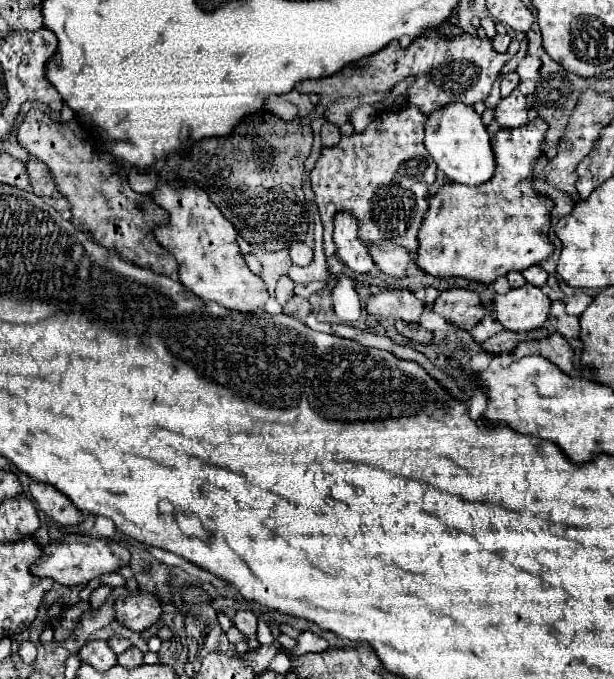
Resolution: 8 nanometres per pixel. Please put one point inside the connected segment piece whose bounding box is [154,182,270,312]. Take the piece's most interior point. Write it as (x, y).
(211, 266)

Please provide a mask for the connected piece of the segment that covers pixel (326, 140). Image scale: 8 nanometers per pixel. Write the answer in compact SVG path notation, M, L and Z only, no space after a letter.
M326 122L322 126L322 146L334 146L334 144L338 144L336 140L340 140L338 126L332 124L332 122Z

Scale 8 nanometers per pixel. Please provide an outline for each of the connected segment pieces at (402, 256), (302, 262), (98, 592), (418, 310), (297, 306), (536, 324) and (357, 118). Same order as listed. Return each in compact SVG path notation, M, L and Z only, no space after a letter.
M370 244L370 254L384 274L396 280L406 278L410 254L404 248L398 248L396 244Z
M292 244L290 246L290 256L292 256L292 262L296 266L308 266L312 262L314 252L306 244Z
M100 586L96 588L92 594L90 594L89 603L92 610L99 610L101 606L106 602L106 598L112 592L110 586Z
M392 290L392 292L378 292L374 294L366 310L370 314L380 314L386 318L398 318L404 322L418 322L426 310L426 304L414 296L410 290Z
M292 296L286 304L284 304L284 314L294 316L298 320L306 320L306 316L312 312L312 306L308 300L300 298L300 296Z
M532 284L512 288L506 294L494 296L494 308L498 322L512 332L538 330L548 320L550 298Z
M360 106L356 108L352 114L350 114L350 122L354 124L354 130L356 132L362 132L370 122L372 122L372 116L376 116L376 110L372 106Z

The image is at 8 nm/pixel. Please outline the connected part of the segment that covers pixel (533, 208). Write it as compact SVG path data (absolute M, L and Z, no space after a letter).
M532 120L518 128L502 128L492 138L492 148L496 156L494 176L480 186L462 186L462 184L444 184L434 196L428 198L428 212L424 216L422 228L418 232L418 266L432 276L462 276L468 280L490 284L498 276L506 276L510 270L522 272L532 264L540 264L554 252L554 244L548 238L550 230L550 212L554 202L534 190L534 164L542 156L544 136L548 124L544 120Z

